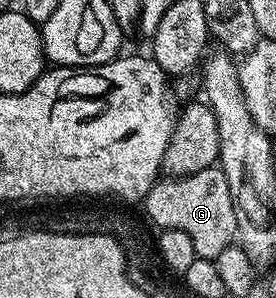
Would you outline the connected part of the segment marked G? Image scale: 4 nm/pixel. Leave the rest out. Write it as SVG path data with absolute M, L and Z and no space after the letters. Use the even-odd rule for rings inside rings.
M219 166L207 167L198 173L161 177L143 199L142 207L148 210L148 215L157 223L160 229L182 229L194 241L197 259L216 260L222 249L233 246L237 242L236 218L234 217L234 201L230 197L230 185L226 185L226 177Z

